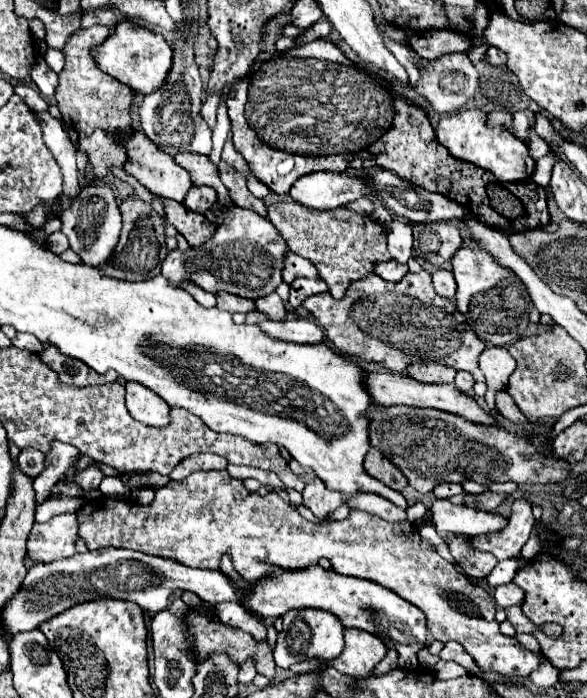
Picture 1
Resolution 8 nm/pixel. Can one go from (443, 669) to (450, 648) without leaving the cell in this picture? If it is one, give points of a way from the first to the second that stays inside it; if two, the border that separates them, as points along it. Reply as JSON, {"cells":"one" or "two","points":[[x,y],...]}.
{"cells":"two","points":[[440,659],[443,659],[444,661],[456,662],[458,665],[465,667],[468,670],[468,674]]}

